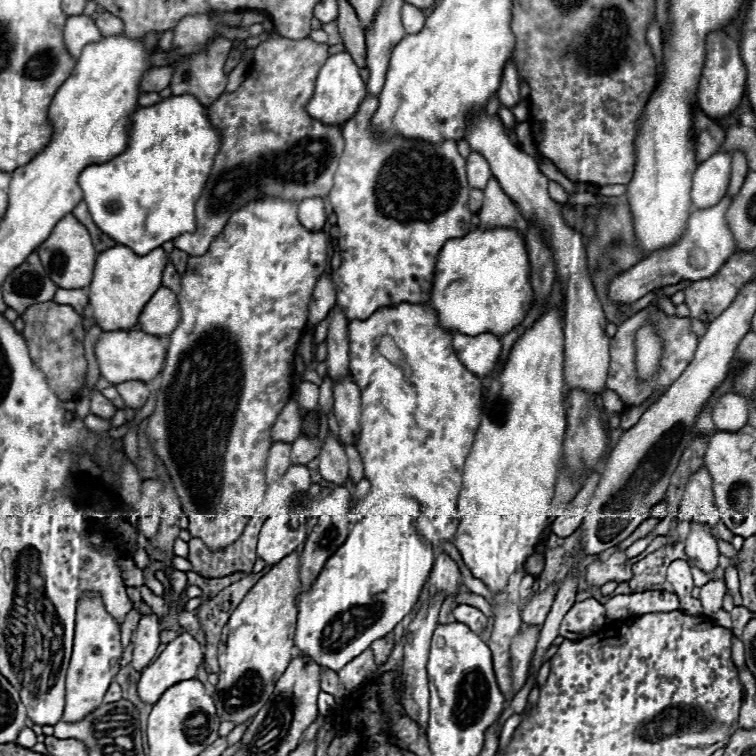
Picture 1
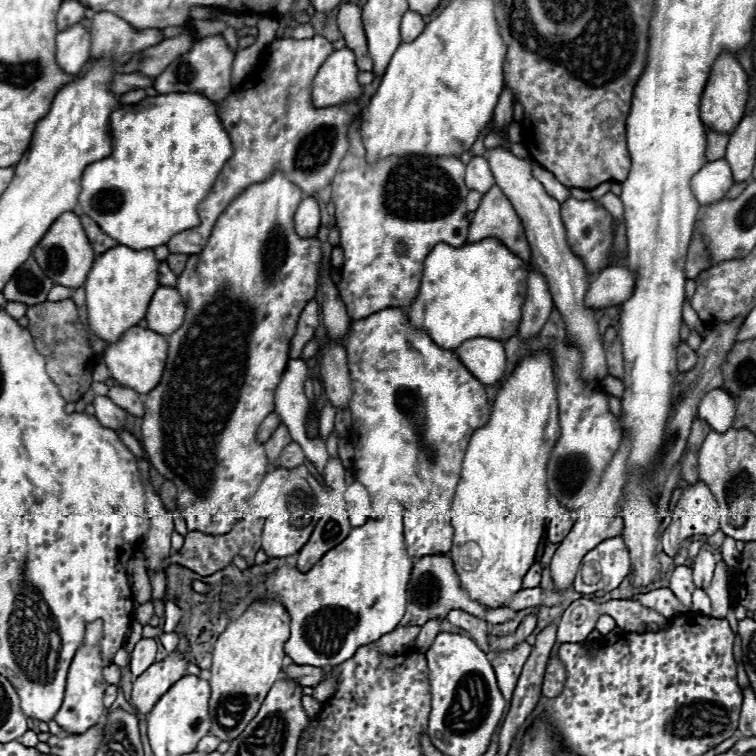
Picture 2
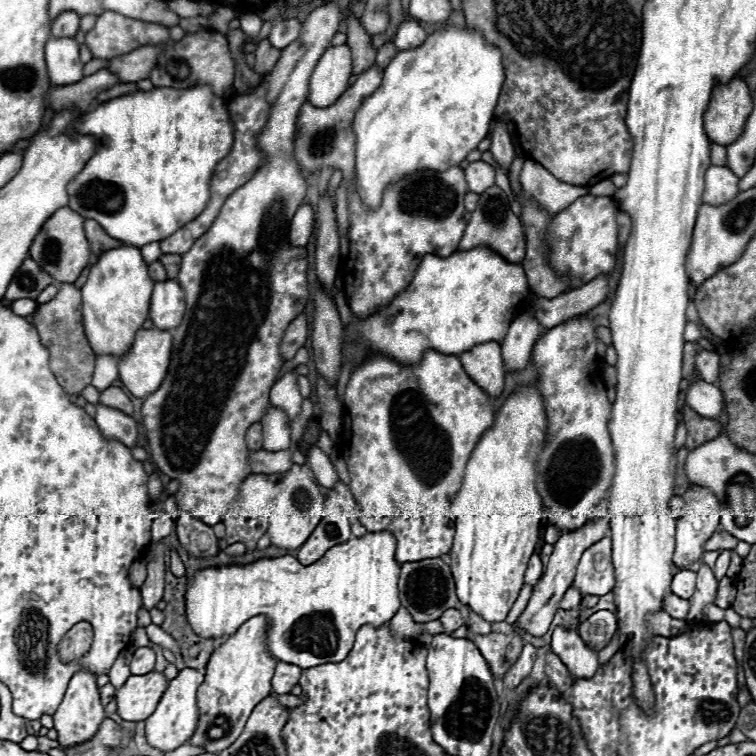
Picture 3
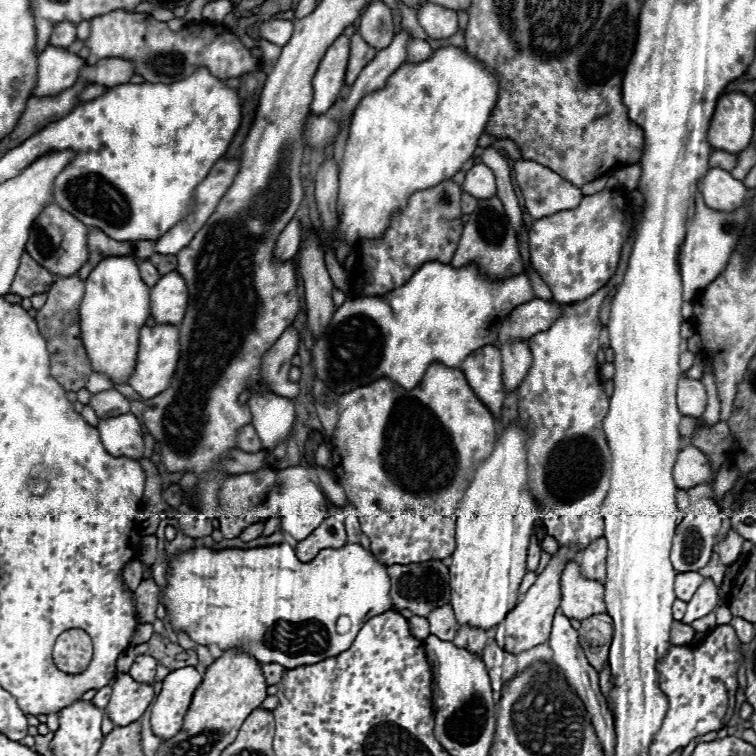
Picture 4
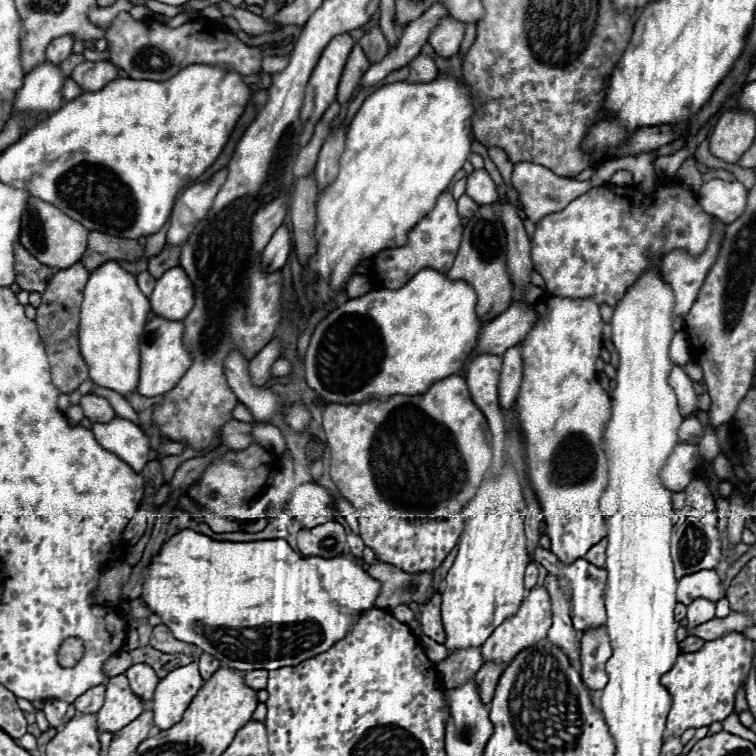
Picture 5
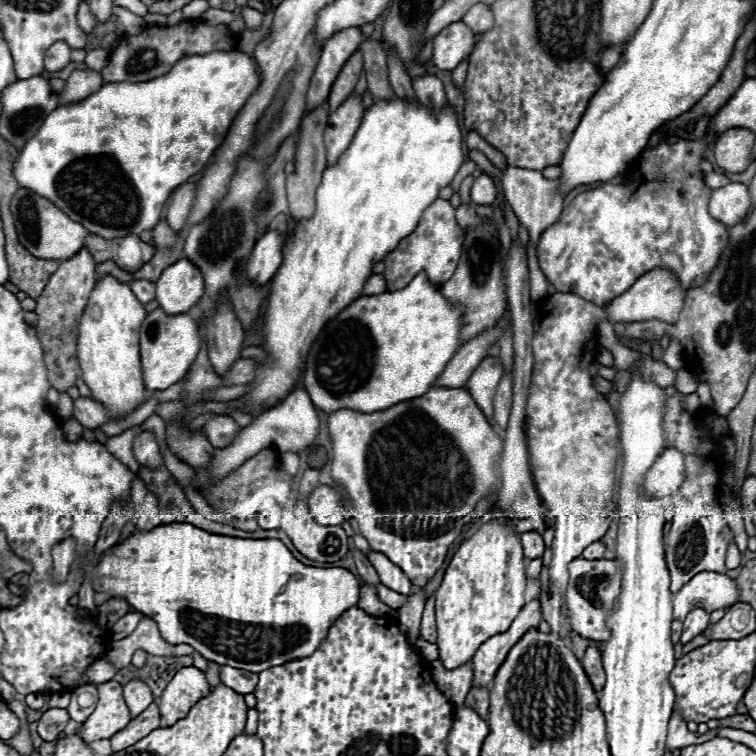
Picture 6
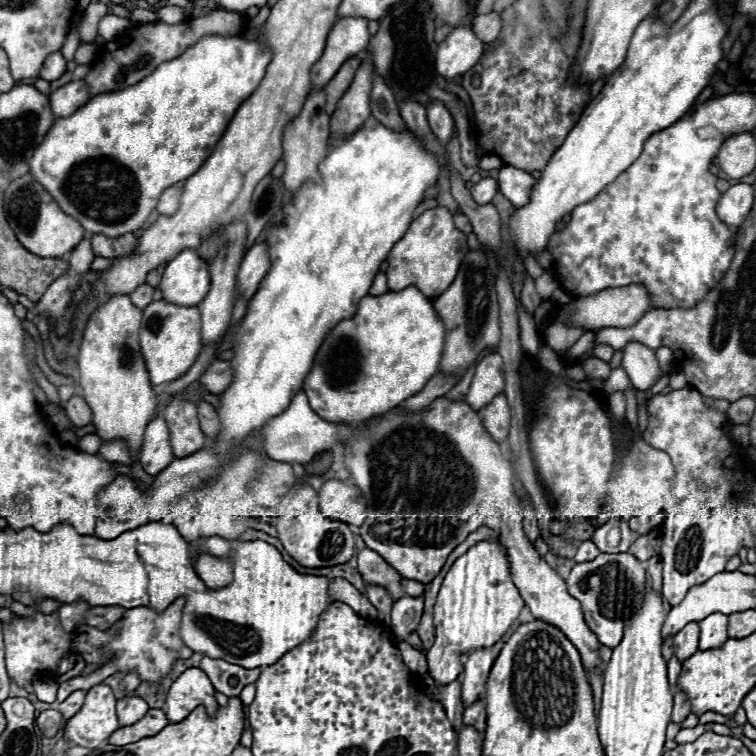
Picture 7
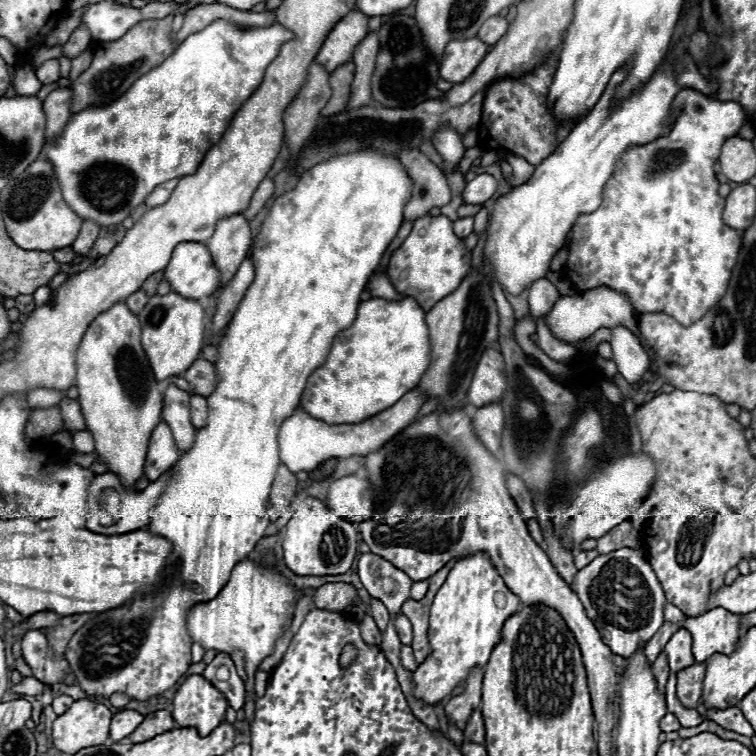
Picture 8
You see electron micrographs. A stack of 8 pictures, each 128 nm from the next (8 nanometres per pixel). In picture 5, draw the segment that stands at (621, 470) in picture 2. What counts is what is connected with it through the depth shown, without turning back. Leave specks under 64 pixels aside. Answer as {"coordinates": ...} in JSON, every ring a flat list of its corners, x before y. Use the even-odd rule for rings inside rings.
{"coordinates":[[546,588,530,590,528,596,524,598,520,610,516,612,516,616,512,616,504,624,500,624,500,628,496,628,496,632,492,632,492,636,482,644,480,652,482,652,484,662,492,662,492,664,510,662,516,656,516,652,524,650,526,646,538,644,548,634,550,624,552,624,552,612,550,612,550,596,548,596]]}

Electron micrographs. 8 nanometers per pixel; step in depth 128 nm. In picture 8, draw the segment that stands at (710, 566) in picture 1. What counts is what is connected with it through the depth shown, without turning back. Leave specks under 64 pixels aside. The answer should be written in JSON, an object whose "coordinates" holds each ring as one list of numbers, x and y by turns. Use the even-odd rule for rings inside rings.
{"coordinates":[[680,628,664,646,664,652,668,656,668,666,670,672,678,674,680,670,688,668,688,664,694,664,694,656,692,656,692,636,688,630]]}

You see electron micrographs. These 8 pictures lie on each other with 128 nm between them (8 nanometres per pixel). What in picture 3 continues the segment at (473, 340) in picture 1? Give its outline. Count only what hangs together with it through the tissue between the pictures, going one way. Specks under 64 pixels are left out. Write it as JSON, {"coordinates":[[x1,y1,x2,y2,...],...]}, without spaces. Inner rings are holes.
{"coordinates":[[484,342,460,354,460,362,468,376,492,398,498,398,504,388,504,364,498,342]]}

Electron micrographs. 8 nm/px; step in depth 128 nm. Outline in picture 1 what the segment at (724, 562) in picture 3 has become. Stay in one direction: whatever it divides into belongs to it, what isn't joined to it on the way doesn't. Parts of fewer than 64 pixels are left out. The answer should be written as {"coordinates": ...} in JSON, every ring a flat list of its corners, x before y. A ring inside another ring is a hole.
{"coordinates":[[710,580,700,588,700,602,704,606,704,614,712,616,722,608,722,600,726,596,724,580]]}

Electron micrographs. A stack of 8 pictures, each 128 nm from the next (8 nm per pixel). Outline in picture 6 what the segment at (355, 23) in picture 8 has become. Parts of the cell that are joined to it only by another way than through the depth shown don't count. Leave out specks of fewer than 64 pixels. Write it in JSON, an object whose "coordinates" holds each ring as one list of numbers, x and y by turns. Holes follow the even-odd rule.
{"coordinates":[[352,26,352,28,344,28,336,34,332,34,324,42,320,62,314,70,312,80,310,80,310,88,308,88,308,96,306,96,306,112,304,114,308,114,312,108,326,102,332,80,336,80,336,76,338,76,340,68,344,66,344,62,360,48,360,44,364,40,366,38,362,34,362,30]]}

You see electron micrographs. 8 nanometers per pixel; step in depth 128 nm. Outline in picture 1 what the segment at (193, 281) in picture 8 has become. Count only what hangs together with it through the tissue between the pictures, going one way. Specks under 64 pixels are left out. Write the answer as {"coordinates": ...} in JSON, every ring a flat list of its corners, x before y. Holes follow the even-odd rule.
{"coordinates":[[160,286,140,314,140,326,154,336,168,336,180,324,180,306,176,294]]}

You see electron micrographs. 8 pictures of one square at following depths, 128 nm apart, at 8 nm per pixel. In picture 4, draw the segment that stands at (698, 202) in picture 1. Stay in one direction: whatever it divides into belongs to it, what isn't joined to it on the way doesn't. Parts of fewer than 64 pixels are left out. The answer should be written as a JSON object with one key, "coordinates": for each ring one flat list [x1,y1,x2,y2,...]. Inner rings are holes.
{"coordinates":[[714,168,702,178,700,184,704,202,708,208,718,212,734,212,746,200,746,186,742,180,730,176,730,172]]}

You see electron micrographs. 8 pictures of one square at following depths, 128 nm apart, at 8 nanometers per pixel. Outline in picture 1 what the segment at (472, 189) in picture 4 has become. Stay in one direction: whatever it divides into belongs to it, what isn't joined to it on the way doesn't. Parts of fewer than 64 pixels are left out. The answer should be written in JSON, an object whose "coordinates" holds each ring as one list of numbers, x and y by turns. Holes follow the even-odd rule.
{"coordinates":[[472,152,466,160,468,160,468,184,472,188,484,190,486,184,488,184,488,180,492,178,492,172,490,172,488,162,478,152]]}

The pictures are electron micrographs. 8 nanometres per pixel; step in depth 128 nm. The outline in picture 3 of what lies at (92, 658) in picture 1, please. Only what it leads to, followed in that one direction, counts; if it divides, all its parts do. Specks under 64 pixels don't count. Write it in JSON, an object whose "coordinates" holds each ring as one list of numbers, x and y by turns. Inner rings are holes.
{"coordinates":[[88,622,76,624,58,644,58,656,62,662,76,662,80,656,88,654,92,646,92,626],[78,672,70,680,66,696,52,718,54,718,54,728,58,732,58,742,60,742,62,750,92,740,96,736,102,720,104,720,104,706,100,704,100,692,96,686,96,678,88,672]]}

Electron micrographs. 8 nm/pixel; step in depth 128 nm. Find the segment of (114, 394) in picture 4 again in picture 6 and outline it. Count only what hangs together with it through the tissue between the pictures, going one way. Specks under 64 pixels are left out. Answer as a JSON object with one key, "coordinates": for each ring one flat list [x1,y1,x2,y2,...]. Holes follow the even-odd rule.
{"coordinates":[[78,398,74,400,74,412,72,416,84,426,84,428,92,428,96,430,98,426,108,422,108,414,102,408,102,404,94,402,92,398]]}

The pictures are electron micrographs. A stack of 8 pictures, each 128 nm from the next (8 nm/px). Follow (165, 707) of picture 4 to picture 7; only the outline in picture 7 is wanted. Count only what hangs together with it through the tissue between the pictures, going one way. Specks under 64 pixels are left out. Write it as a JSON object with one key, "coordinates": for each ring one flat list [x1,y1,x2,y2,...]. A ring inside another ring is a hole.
{"coordinates":[[188,668,172,684,166,696,166,716,170,722,182,722,198,706,206,708,208,716,216,714,218,702,214,698,216,690,212,688,208,676,198,668]]}

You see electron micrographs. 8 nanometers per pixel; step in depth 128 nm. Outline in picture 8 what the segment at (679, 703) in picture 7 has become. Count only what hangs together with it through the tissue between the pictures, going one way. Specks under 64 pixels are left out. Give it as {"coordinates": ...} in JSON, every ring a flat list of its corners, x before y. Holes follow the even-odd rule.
{"coordinates":[[692,664,678,674,678,698,686,708,696,708,702,696,704,676,706,676,706,664]]}

